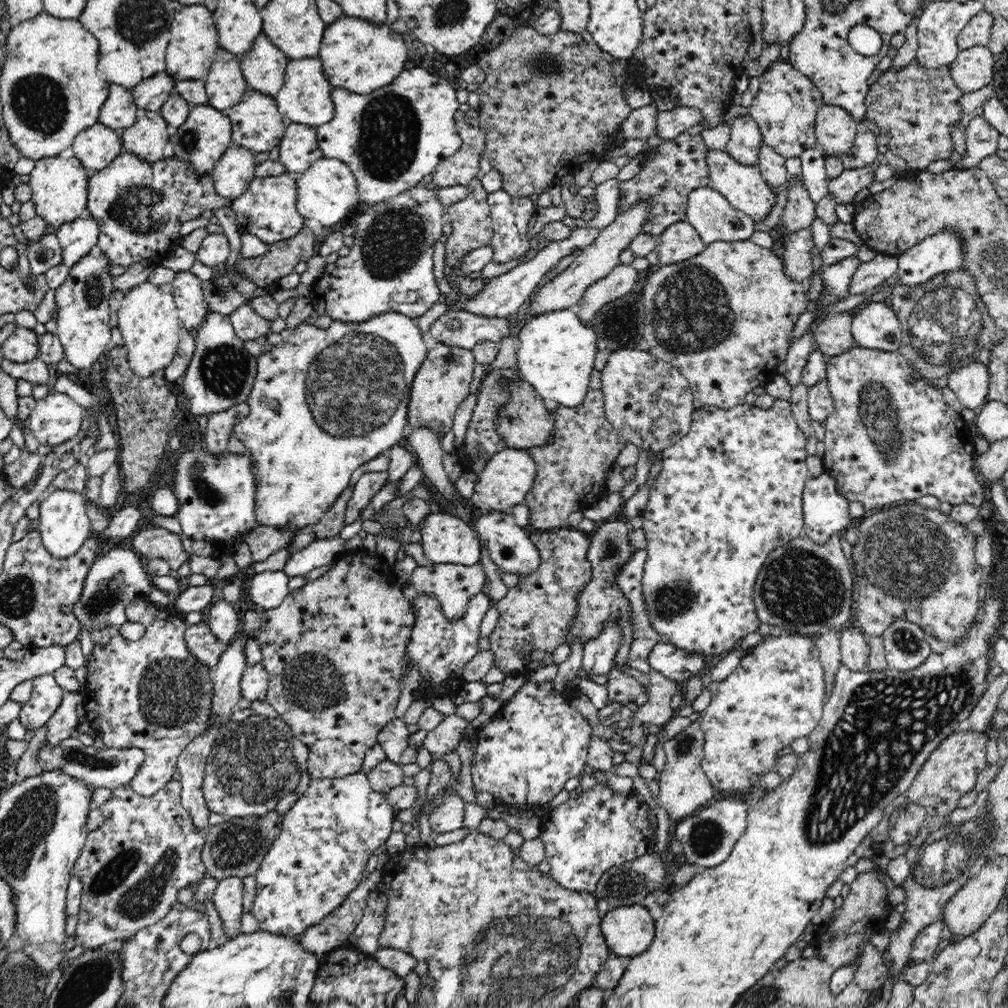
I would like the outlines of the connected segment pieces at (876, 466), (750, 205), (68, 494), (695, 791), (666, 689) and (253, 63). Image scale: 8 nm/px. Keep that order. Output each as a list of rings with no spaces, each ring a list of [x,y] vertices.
[[[855,346],[847,352],[840,353],[836,356],[828,357],[826,364],[826,381],[832,393],[834,410],[828,416],[824,424],[825,437],[823,444],[825,452],[821,458],[824,463],[824,470],[828,475],[834,477],[838,492],[846,497],[848,502],[861,502],[865,510],[875,512],[882,510],[896,503],[914,502],[926,494],[932,494],[940,500],[940,502],[948,502],[952,506],[956,504],[973,504],[979,507],[984,502],[984,489],[982,489],[982,480],[976,477],[974,460],[978,455],[975,451],[974,436],[967,423],[959,411],[955,411],[944,401],[943,392],[936,388],[929,381],[921,378],[908,361],[898,351],[884,352],[881,350],[870,350]]]
[[[726,148],[719,151],[708,149],[707,162],[711,182],[709,186],[720,192],[734,208],[752,217],[756,223],[770,214],[770,210],[776,204],[778,193],[766,184],[758,165],[746,166],[738,163],[730,153],[726,153]]]
[[[55,489],[46,500],[40,503],[37,530],[40,531],[42,543],[52,557],[64,560],[64,558],[74,556],[88,537],[94,534],[84,503],[83,493],[62,489]]]
[[[697,720],[684,731],[667,740],[663,744],[666,762],[659,776],[659,805],[670,815],[670,820],[680,822],[682,819],[692,817],[714,798],[714,787],[703,771],[703,746],[705,734]]]
[[[652,669],[648,673],[648,692],[650,698],[644,706],[638,706],[637,713],[633,713],[638,718],[639,724],[656,724],[663,728],[673,717],[673,710],[670,708],[672,696],[684,693],[684,685],[678,684],[670,678],[665,678],[661,672]]]
[[[260,33],[250,50],[240,57],[240,67],[248,87],[274,98],[283,88],[285,71],[290,59],[264,33]]]

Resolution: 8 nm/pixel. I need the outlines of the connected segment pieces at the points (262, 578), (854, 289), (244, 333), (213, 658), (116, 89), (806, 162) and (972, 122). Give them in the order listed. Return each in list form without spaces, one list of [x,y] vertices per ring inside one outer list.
[[[270,570],[260,572],[252,578],[252,588],[247,595],[252,600],[252,606],[263,611],[279,608],[284,598],[291,592],[289,590],[290,578],[283,570]]]
[[[878,252],[872,260],[861,263],[856,269],[852,280],[850,280],[848,296],[852,294],[862,294],[867,290],[872,290],[872,288],[880,286],[885,280],[893,276],[897,270],[897,256]]]
[[[248,301],[236,307],[236,310],[229,314],[229,321],[242,341],[252,341],[262,335],[266,336],[272,328],[272,321],[266,320],[256,313],[248,305]]]
[[[205,617],[203,621],[190,626],[184,634],[184,641],[188,651],[212,670],[226,646],[218,642],[218,637],[210,631]]]
[[[111,84],[108,99],[104,102],[98,116],[98,124],[104,124],[107,128],[120,133],[121,130],[134,124],[138,110],[130,89]]]
[[[818,143],[798,156],[802,161],[803,185],[815,204],[821,202],[829,194],[828,182],[831,178],[826,175],[826,157],[824,148]]]
[[[968,117],[966,120],[966,153],[954,164],[956,169],[970,169],[988,156],[996,154],[1001,136],[984,117]]]

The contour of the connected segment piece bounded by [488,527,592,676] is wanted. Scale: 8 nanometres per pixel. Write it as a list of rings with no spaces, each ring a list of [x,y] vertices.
[[[577,528],[542,530],[542,534],[529,534],[541,557],[540,567],[530,575],[520,577],[519,584],[510,588],[502,600],[494,602],[500,618],[497,627],[489,634],[490,651],[494,653],[494,665],[506,676],[526,674],[552,664],[552,653],[557,646],[567,642],[569,628],[576,620],[579,593],[592,582],[592,563],[588,561],[588,548],[592,544],[589,534]]]

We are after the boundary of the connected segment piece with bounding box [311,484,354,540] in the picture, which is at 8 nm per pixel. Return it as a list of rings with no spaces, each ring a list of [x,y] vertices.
[[[349,484],[324,513],[324,516],[314,526],[311,526],[311,530],[316,536],[315,540],[326,540],[326,538],[338,536],[344,526],[343,522],[348,510],[347,504],[348,500],[352,498],[352,490],[354,490],[354,484]]]

